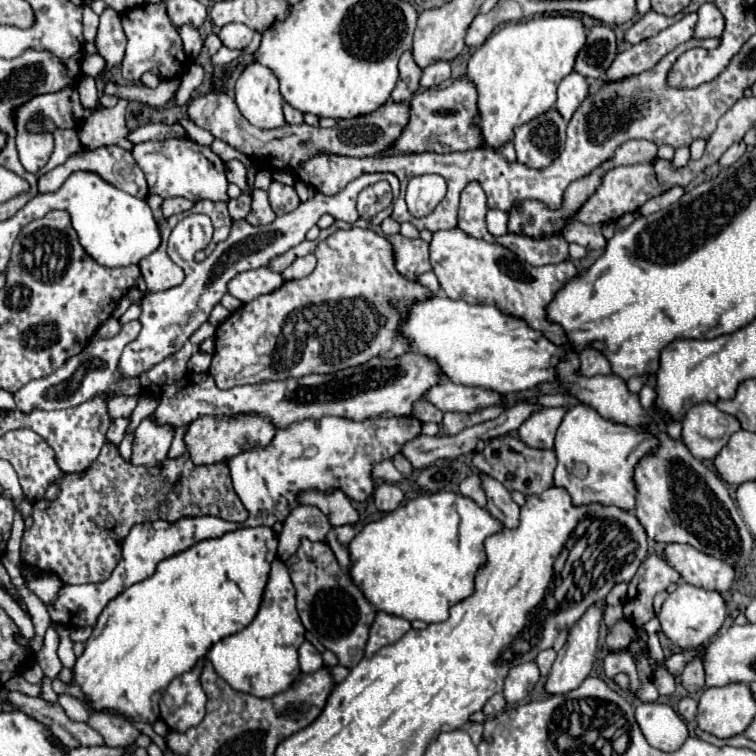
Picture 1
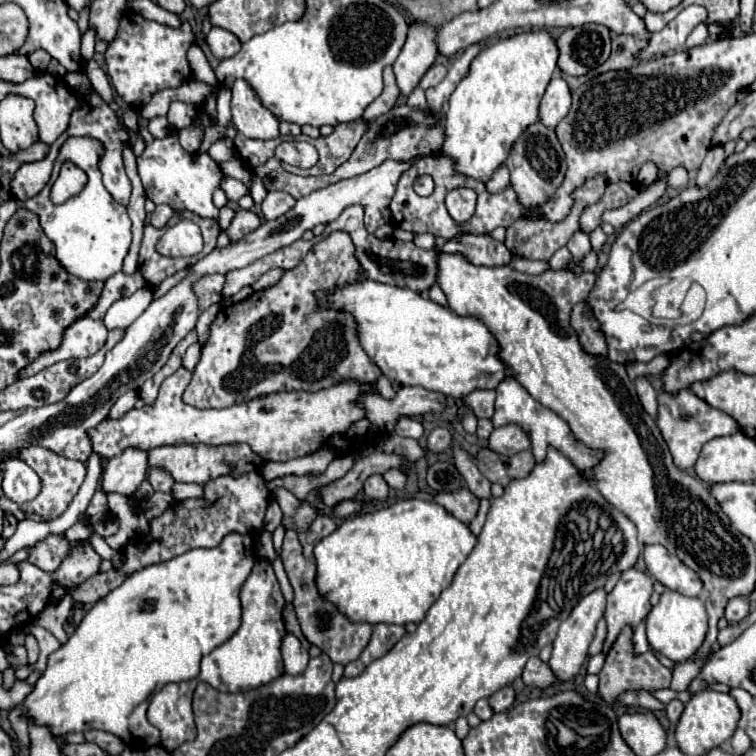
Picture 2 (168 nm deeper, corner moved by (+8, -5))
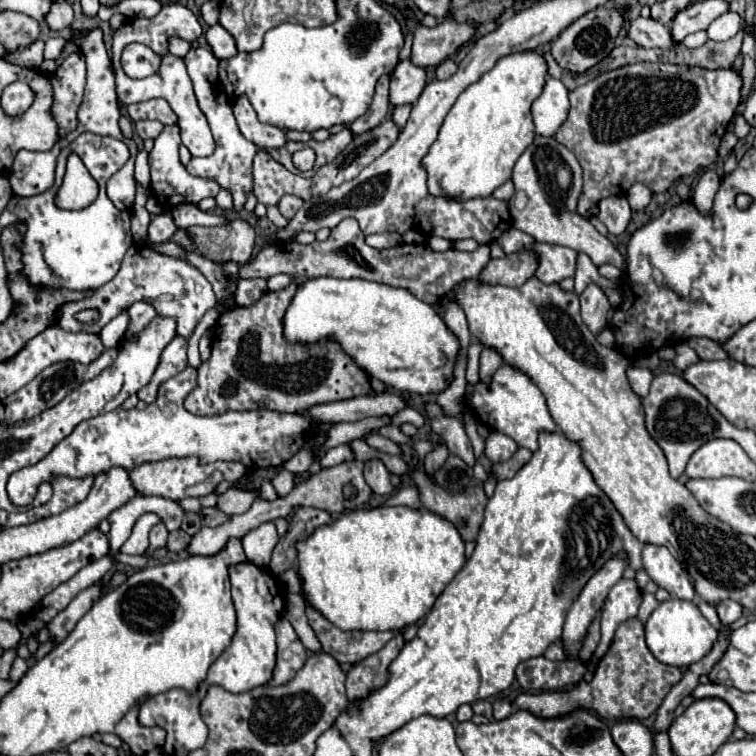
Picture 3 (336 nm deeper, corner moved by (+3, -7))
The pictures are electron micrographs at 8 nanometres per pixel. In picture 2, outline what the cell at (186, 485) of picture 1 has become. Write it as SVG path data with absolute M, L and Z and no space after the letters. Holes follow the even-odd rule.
M64 533L48 535L30 547L28 561L32 561L32 565L36 565L48 573L54 573L60 567L60 561L64 561L64 557L68 557L70 551L72 551L72 547Z

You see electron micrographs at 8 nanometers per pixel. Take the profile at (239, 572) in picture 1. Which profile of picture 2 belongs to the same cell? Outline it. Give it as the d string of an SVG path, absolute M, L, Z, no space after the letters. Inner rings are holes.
M230 533L222 539L222 543L218 547L212 549L190 549L184 555L178 555L170 561L164 563L156 563L150 567L144 567L142 571L132 573L120 587L116 587L114 591L110 591L104 599L100 599L82 619L82 623L76 627L74 635L68 639L66 645L62 645L56 653L52 653L48 657L48 667L44 671L44 675L38 679L34 691L24 699L24 707L26 707L26 715L34 717L36 723L40 725L48 725L56 737L62 737L70 731L86 731L86 729L102 729L102 731L110 731L118 737L124 735L124 729L128 729L128 717L134 711L136 705L142 703L136 701L136 697L150 697L150 693L160 691L166 683L180 683L180 681L188 681L194 679L200 671L200 657L204 653L210 653L212 649L216 649L218 645L222 645L224 641L228 641L228 637L232 637L232 633L236 633L236 629L240 627L240 613L242 613L242 605L240 605L240 585L244 585L244 581L248 579L248 573L252 573L252 565L256 563L256 541L252 535L240 535L240 533Z

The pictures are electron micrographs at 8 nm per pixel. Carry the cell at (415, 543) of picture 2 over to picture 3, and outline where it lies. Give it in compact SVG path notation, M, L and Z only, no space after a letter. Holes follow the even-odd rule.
M375 507L347 511L297 543L297 575L305 601L343 631L401 631L423 619L465 563L465 543L457 529L427 509Z

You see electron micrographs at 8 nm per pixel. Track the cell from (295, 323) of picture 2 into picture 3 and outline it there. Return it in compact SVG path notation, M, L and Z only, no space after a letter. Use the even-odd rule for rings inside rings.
M291 283L277 293L265 293L251 307L233 307L221 313L211 343L211 357L201 363L197 387L187 395L185 409L193 415L219 415L225 411L271 409L301 413L313 405L369 395L369 379L337 343L293 345L283 337L283 315L297 289Z

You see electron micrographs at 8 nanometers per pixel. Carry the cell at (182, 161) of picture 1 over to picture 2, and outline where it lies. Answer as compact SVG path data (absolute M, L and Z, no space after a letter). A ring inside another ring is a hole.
M170 133L164 139L154 139L150 145L146 145L142 155L136 157L136 163L146 197L156 205L166 203L172 205L174 211L188 209L200 217L218 217L218 209L212 203L212 193L220 187L224 175L218 163L214 163L206 153L190 153L182 149L176 133Z

